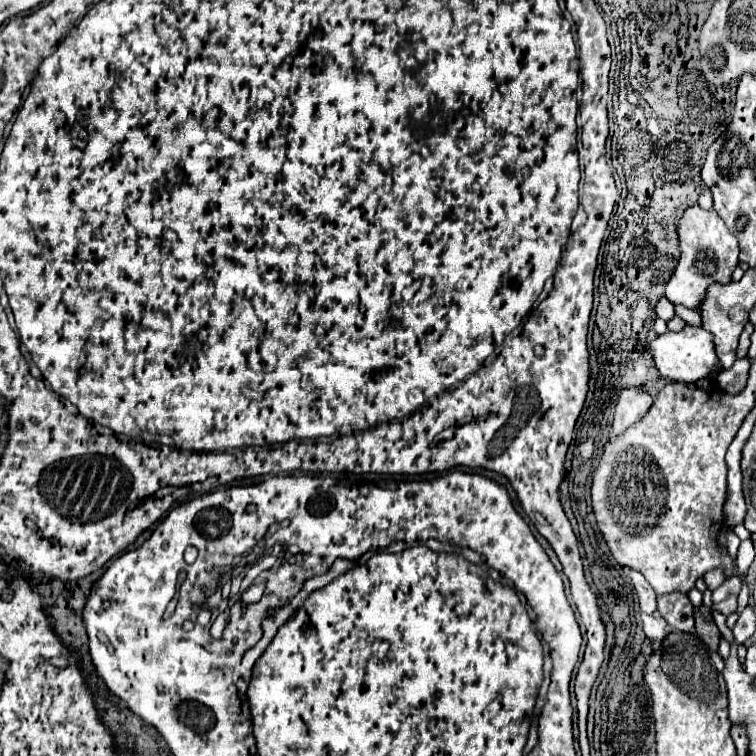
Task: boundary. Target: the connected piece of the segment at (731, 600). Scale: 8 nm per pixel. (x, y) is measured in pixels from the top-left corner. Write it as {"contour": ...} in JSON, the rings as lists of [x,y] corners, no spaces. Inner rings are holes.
{"contour":[[[730,595],[725,600],[714,604],[711,610],[718,611],[728,617],[732,613],[736,612],[736,610],[738,610],[737,596]]]}

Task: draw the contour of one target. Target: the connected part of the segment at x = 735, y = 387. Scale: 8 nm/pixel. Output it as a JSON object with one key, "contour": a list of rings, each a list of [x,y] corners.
{"contour":[[[742,358],[742,360],[736,360],[730,370],[722,370],[716,376],[720,390],[722,392],[730,392],[730,394],[742,392],[742,380],[748,378],[748,368],[750,368],[748,358]]]}

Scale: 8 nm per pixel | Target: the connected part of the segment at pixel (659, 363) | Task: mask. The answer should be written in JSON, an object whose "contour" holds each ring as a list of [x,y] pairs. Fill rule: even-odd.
{"contour":[[[684,326],[680,332],[666,332],[662,336],[656,336],[650,342],[650,352],[652,352],[652,360],[656,370],[672,380],[672,382],[680,382],[680,384],[690,384],[696,382],[700,378],[706,378],[710,374],[712,368],[718,368],[718,358],[714,354],[714,344],[712,344],[712,334],[696,328],[696,326]]]}

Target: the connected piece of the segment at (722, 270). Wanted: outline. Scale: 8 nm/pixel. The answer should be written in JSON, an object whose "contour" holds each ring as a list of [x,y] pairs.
{"contour":[[[698,204],[684,210],[682,218],[676,226],[678,242],[680,242],[680,260],[672,278],[666,284],[664,296],[672,304],[684,304],[688,308],[698,310],[698,302],[702,302],[702,294],[706,294],[706,286],[718,282],[728,284],[734,268],[738,266],[738,240],[726,228],[724,220],[714,210],[702,210]]]}

